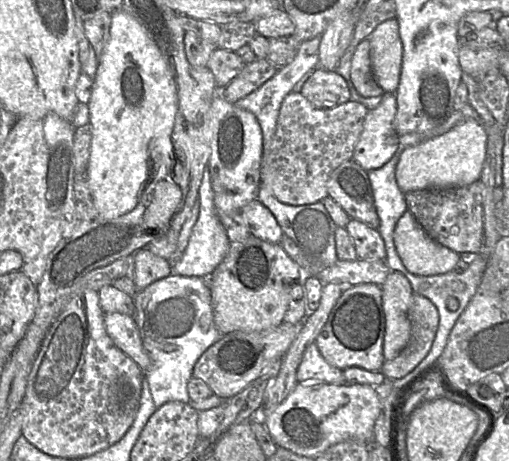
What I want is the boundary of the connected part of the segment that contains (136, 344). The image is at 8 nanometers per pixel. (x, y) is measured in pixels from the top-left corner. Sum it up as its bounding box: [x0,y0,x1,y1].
[104,312,151,374]

